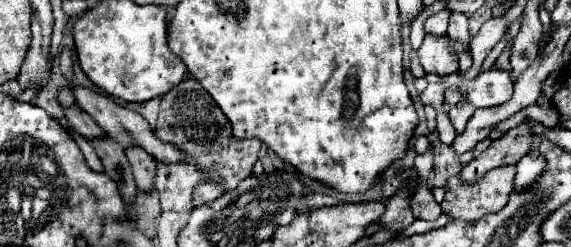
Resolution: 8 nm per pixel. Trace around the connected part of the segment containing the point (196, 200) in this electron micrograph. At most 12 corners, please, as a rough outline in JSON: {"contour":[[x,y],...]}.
{"contour":[[201,183],[193,193],[193,205],[217,199],[223,189]]}

